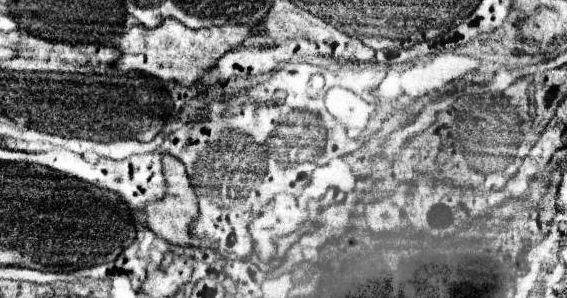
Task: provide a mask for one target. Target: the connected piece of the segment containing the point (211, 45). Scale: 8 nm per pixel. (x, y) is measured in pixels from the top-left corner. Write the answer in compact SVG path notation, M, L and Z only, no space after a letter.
M165 20L159 28L149 30L143 26L133 26L127 34L121 34L117 48L123 52L123 72L129 70L139 70L147 72L161 82L177 82L181 86L195 86L201 82L203 74L211 68L215 68L217 60L231 52L237 50L245 38L259 34L257 26L217 26L217 28L199 28L191 30L183 26L177 20Z

